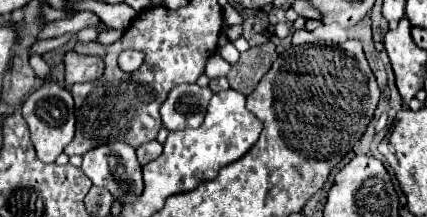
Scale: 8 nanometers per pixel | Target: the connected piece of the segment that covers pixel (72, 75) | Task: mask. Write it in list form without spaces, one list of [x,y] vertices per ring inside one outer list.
[[[77,52],[65,54],[65,82],[93,82],[103,74],[103,62],[95,56],[81,56]]]

